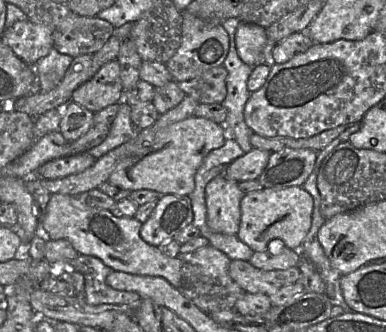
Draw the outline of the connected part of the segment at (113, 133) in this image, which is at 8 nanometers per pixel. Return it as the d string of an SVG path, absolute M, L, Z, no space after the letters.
M122 102L121 106L110 125L109 133L102 143L89 150L96 160L104 154L128 141L136 132L131 121L131 105Z

